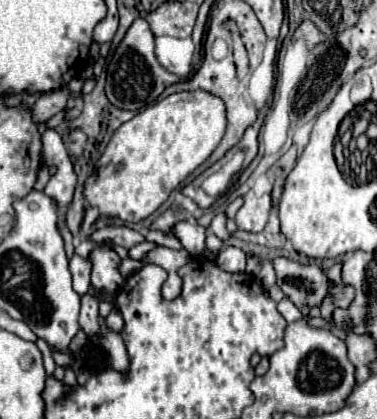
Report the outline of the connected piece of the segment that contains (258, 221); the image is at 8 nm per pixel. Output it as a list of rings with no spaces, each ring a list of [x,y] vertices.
[[[251,190],[243,196],[243,206],[239,208],[235,222],[241,230],[247,232],[261,232],[267,224],[271,212],[271,196],[255,196]]]

